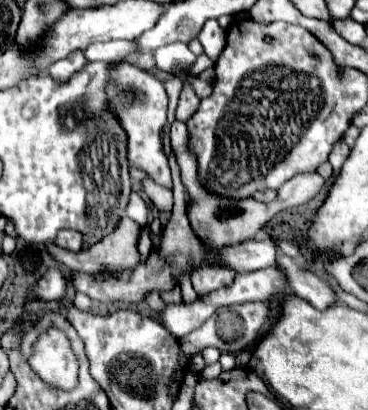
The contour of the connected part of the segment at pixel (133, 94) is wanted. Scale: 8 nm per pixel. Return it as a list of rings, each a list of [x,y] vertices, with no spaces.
[[[128,62],[112,66],[108,72],[110,72],[110,80],[104,92],[108,98],[108,110],[116,116],[122,130],[126,132],[128,162],[134,164],[138,170],[146,172],[156,184],[172,188],[170,166],[162,146],[162,132],[168,122],[168,94],[162,82],[154,74],[140,70],[138,66]]]

